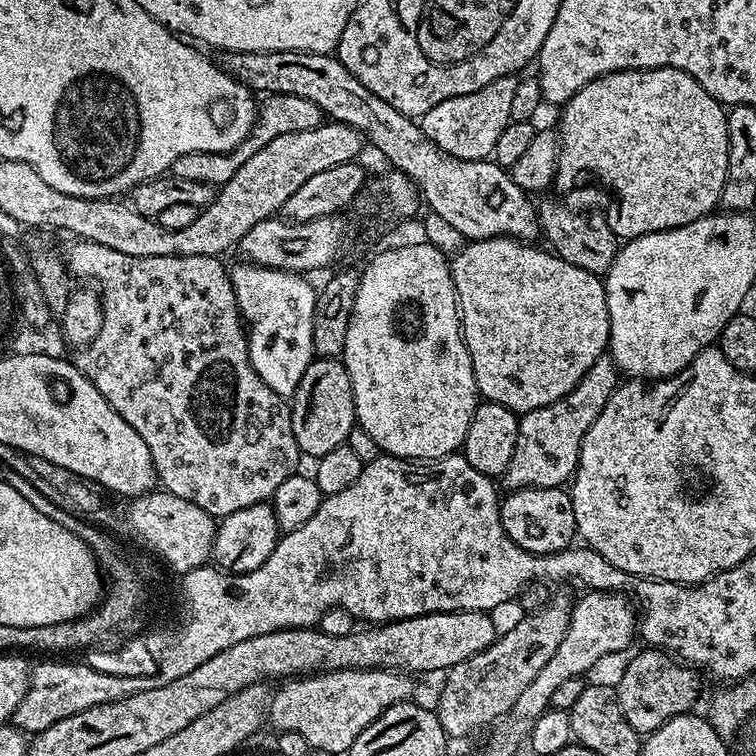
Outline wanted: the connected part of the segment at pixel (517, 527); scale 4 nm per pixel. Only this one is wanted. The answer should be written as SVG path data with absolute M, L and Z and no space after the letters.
M563 487L517 488L507 495L500 502L500 521L508 537L518 546L522 546L522 550L541 556L573 547L578 536L574 506L571 495Z

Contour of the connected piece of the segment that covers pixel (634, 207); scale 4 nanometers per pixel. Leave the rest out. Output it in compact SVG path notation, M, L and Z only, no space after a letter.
M677 68L611 72L582 86L561 112L555 191L564 198L576 195L577 205L593 204L621 241L698 222L719 205L728 165L728 114L690 74Z

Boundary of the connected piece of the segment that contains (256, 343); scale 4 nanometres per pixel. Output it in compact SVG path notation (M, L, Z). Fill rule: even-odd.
M239 262L230 268L232 285L240 315L246 325L248 357L262 382L274 394L291 398L306 374L306 366L316 356L314 350L314 310L317 289L307 275L263 268L251 262Z

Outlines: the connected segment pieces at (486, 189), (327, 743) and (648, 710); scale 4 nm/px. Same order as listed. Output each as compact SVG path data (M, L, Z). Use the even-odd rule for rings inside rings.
M221 51L218 63L222 71L230 74L238 82L252 89L253 93L294 94L298 98L307 98L323 110L329 121L346 126L354 126L389 160L391 167L416 183L416 187L426 205L428 212L439 214L445 222L450 222L458 234L464 236L465 241L485 240L495 236L509 236L512 240L523 240L525 242L535 241L541 235L540 221L538 219L538 208L533 197L518 186L510 175L509 169L501 168L495 160L459 160L450 154L446 154L440 147L426 138L419 123L413 117L402 114L390 106L390 102L382 102L378 94L366 90L346 66L337 60L335 55L326 52L230 52Z
M371 668L370 670L338 670L337 672L321 672L315 676L306 676L303 678L292 678L287 682L281 683L280 689L275 689L275 692L271 695L268 707L268 715L266 717L267 723L273 724L276 727L277 733L282 732L297 732L302 734L302 738L306 738L309 749L320 749L322 751L349 751L350 746L354 746L354 738L358 738L358 734L362 734L362 730L366 730L366 726L370 726L370 722L374 722L378 719L383 712L390 710L390 706L395 704L403 704L409 699L408 696L412 692L412 680L411 675L403 672L397 672L391 668Z
M645 647L643 651L625 666L620 681L615 681L614 687L626 722L630 722L641 737L647 738L675 716L691 713L695 709L692 707L700 696L701 673L659 648Z

